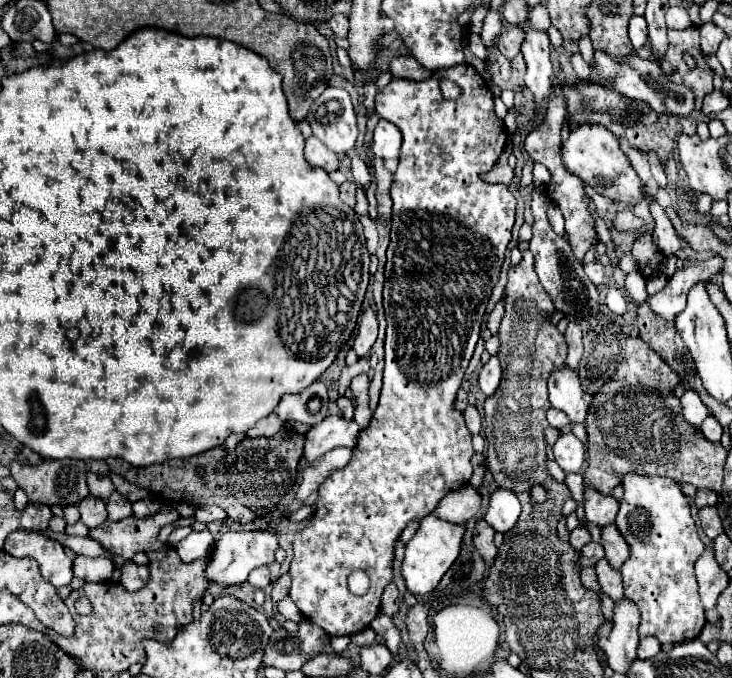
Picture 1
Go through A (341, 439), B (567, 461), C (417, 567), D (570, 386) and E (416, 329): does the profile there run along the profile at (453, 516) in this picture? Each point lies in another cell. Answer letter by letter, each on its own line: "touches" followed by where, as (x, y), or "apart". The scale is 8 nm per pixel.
A: apart
B: apart
C: touches (446, 520)
D: apart
E: touches (445, 494)

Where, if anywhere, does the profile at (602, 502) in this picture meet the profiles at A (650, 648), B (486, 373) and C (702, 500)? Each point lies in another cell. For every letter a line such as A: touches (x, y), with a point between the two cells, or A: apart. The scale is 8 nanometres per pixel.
A: apart
B: apart
C: apart

